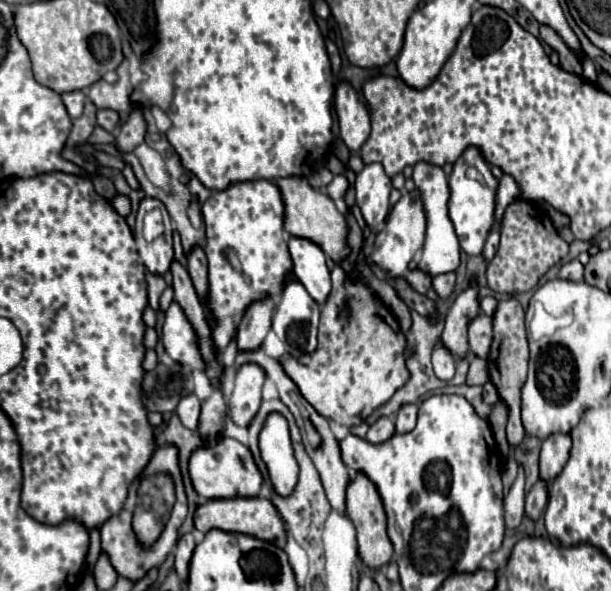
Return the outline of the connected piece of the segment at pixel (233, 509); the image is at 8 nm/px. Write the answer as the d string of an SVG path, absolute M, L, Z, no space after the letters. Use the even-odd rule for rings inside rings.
M223 498L223 500L207 500L201 504L195 512L195 528L199 532L209 532L213 528L225 530L225 532L241 532L255 536L259 540L273 542L275 546L283 548L287 544L287 530L283 526L283 520L277 512L277 508L267 498Z

